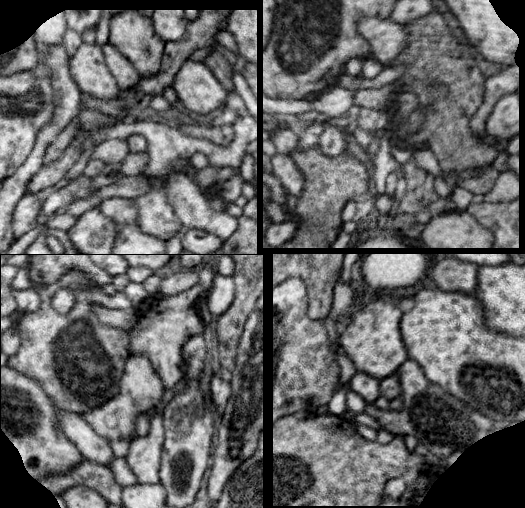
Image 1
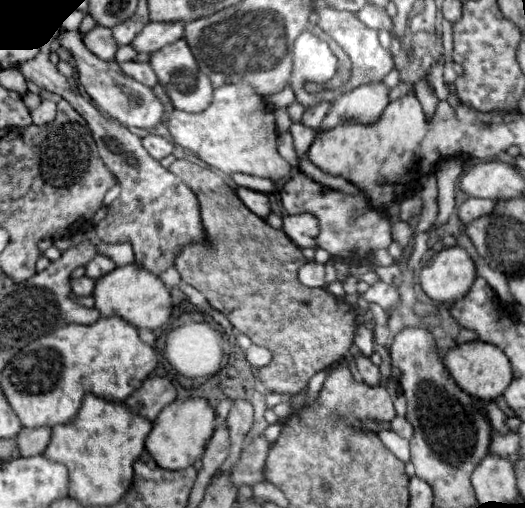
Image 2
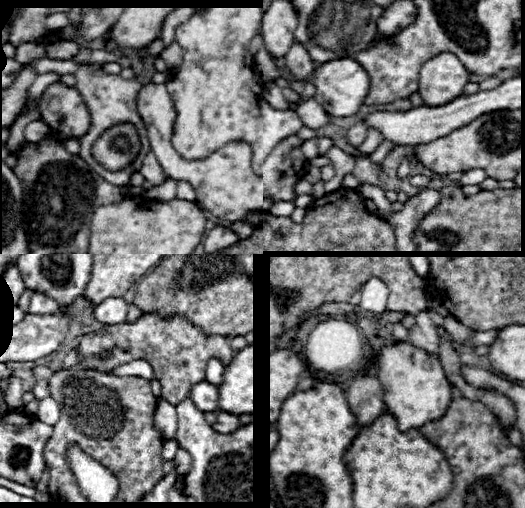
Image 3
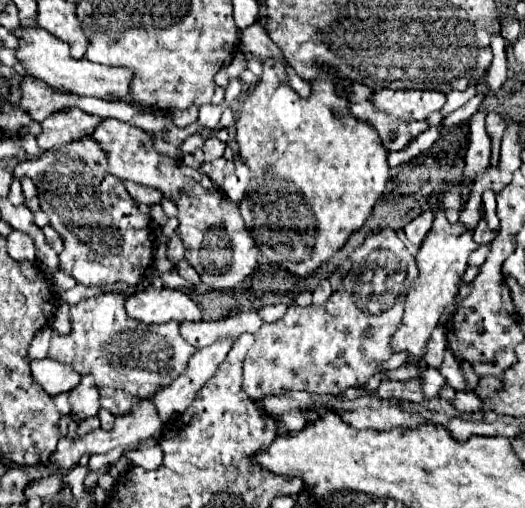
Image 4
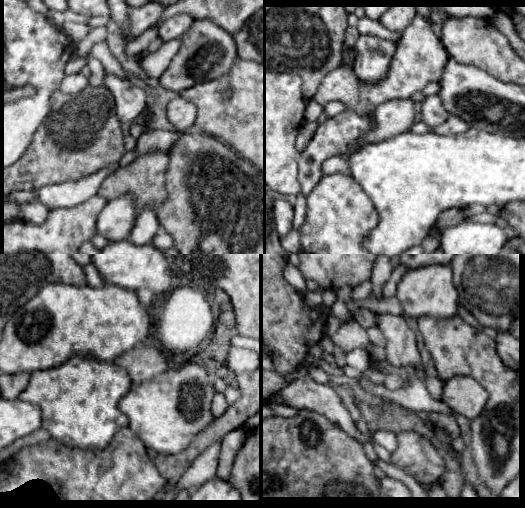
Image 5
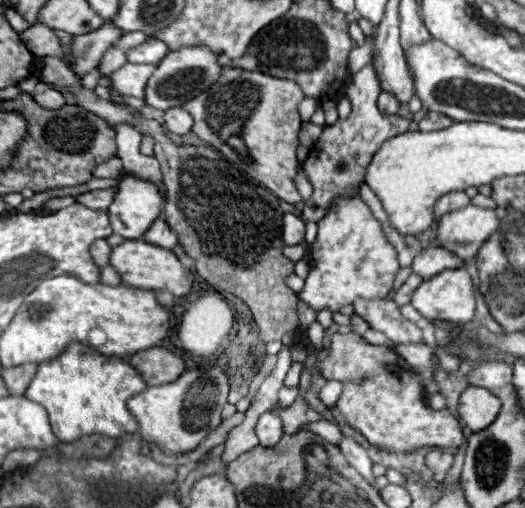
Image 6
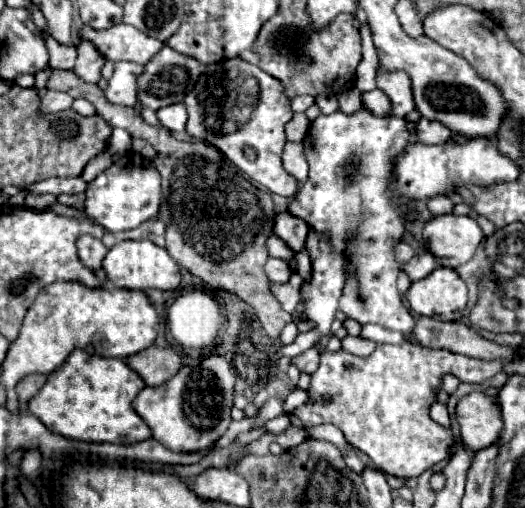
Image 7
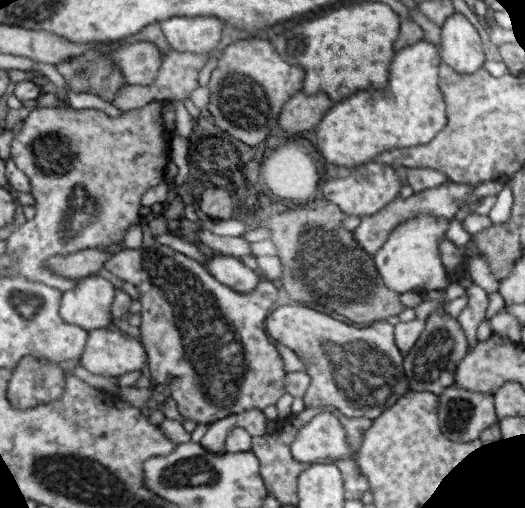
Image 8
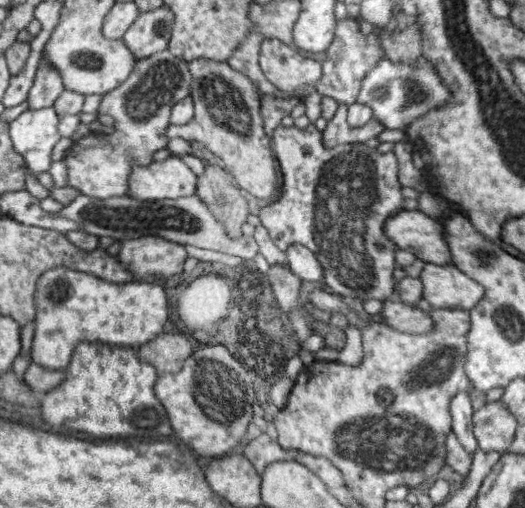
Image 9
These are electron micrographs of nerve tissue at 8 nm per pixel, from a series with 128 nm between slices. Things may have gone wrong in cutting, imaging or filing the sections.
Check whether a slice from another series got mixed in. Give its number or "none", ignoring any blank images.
4

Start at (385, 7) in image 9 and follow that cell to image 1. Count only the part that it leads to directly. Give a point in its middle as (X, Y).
(48, 262)

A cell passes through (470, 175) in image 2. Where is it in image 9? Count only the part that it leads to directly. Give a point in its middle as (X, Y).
(414, 231)

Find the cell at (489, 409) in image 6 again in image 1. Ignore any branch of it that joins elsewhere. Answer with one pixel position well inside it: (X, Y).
(251, 26)

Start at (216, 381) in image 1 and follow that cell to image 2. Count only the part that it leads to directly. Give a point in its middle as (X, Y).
(159, 147)

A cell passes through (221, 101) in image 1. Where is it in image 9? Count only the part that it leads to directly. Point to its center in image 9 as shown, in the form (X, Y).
(449, 286)

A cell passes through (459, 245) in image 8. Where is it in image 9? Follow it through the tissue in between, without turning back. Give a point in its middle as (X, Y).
(66, 195)

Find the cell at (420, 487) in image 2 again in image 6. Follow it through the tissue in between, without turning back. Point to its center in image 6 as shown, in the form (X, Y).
(395, 495)

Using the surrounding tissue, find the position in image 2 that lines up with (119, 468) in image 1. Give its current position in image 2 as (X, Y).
(141, 40)

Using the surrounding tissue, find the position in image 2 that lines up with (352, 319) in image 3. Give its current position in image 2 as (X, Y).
(231, 349)

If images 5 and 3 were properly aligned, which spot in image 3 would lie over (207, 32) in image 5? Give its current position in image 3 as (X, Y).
(33, 271)

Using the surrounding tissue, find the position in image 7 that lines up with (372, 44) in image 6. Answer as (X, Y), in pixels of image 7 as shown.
(374, 44)

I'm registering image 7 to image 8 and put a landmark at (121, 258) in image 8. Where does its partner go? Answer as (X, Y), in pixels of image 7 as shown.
(390, 315)

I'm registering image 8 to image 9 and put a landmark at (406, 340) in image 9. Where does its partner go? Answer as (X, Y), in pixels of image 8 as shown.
(101, 236)

